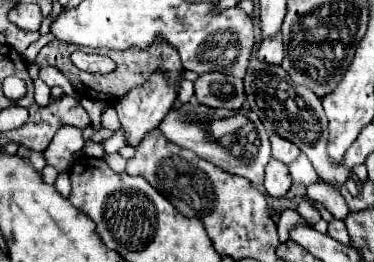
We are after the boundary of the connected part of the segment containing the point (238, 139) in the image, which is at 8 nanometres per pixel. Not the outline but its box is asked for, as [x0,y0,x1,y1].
[157,103,269,185]

